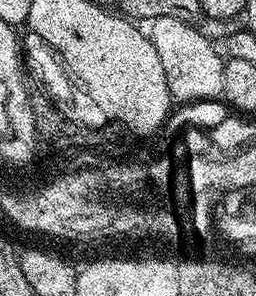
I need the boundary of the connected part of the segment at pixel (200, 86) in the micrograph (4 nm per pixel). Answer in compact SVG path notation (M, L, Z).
M158 18L151 21L146 35L152 41L154 50L158 50L158 59L162 61L162 70L166 70L166 86L173 101L189 102L197 100L215 100L223 97L222 74L225 57L216 53L216 48L196 29L195 23L178 18Z

